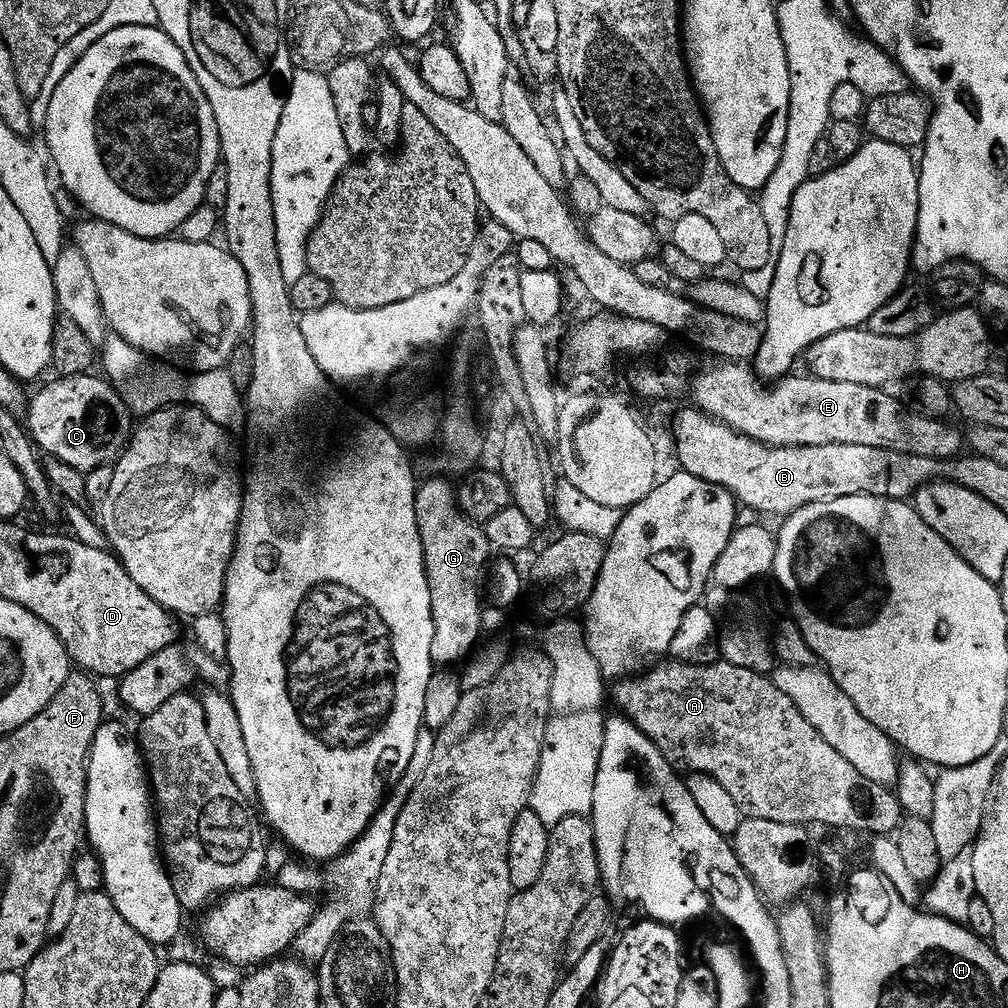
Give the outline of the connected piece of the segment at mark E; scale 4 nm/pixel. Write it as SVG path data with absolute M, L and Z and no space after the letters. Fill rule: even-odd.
M716 362L713 368L695 373L690 384L691 403L708 416L722 422L727 428L741 432L746 438L769 444L771 448L797 448L798 446L874 446L894 450L902 454L914 454L918 458L955 460L965 451L966 436L963 431L951 428L951 423L919 416L904 407L882 388L854 386L854 382L826 382L817 376L789 374L771 386L762 386L755 371L744 362Z

